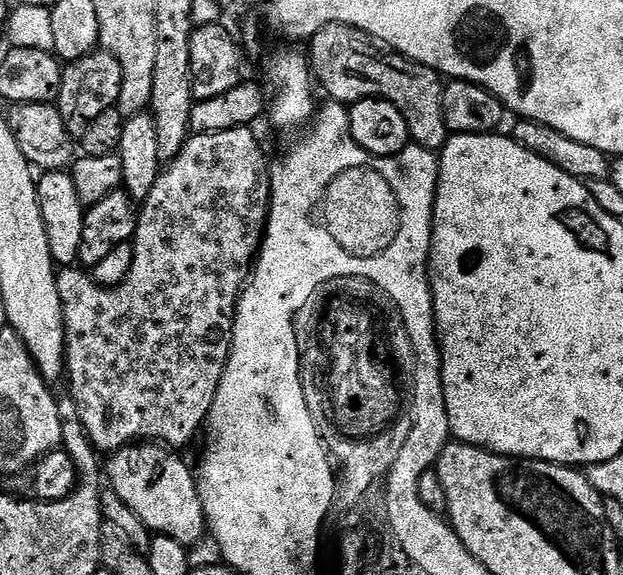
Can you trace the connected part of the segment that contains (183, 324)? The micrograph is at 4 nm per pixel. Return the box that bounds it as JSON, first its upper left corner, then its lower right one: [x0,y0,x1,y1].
[56,127,272,455]

